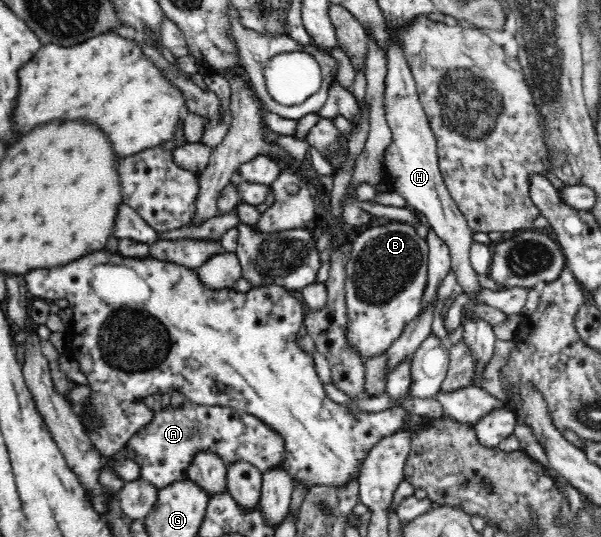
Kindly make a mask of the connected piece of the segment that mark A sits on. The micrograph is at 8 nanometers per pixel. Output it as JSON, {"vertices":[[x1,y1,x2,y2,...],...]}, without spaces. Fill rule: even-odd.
{"vertices":[[186,398,184,403,173,407,155,407,153,417,136,435,132,435,124,448,125,459,138,465,138,478,156,486,156,490,177,481,184,481,186,471,194,456,200,452,212,452,227,466,236,462,248,462,266,473,282,461,284,442,262,420,231,408,194,404]]}

